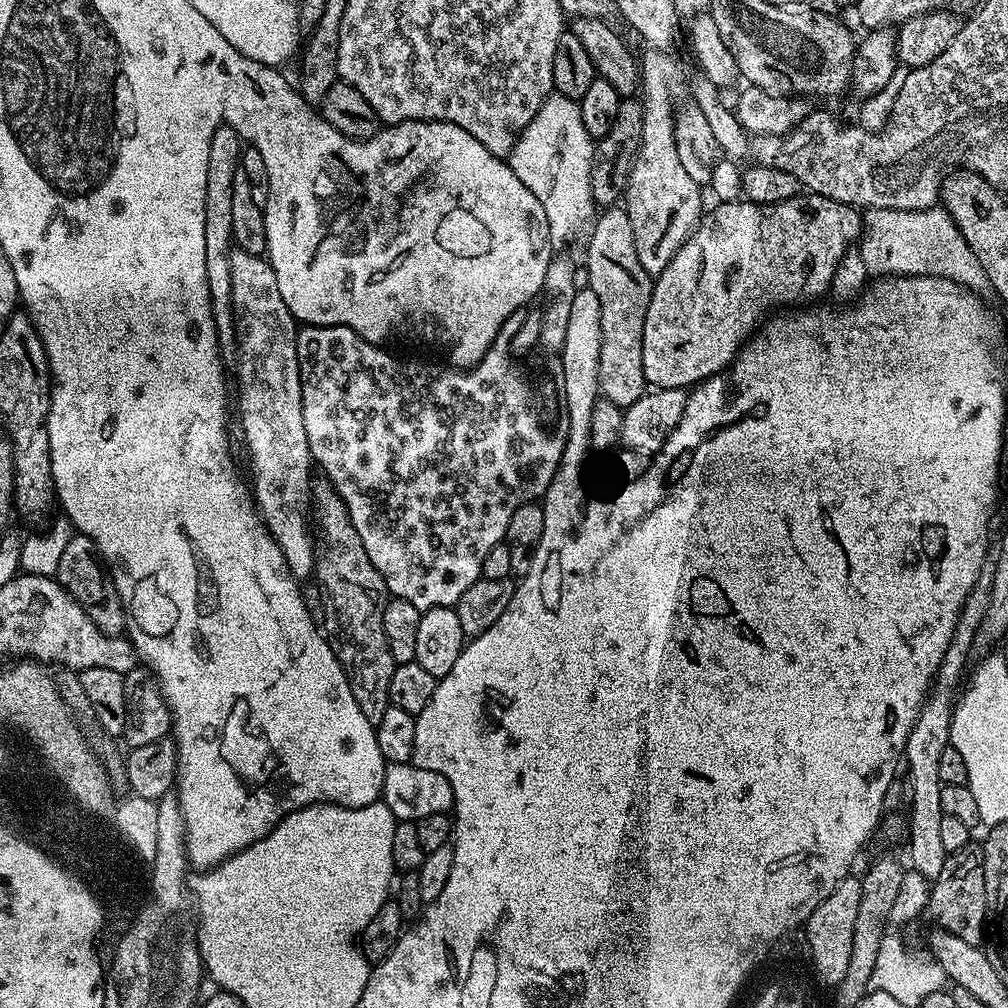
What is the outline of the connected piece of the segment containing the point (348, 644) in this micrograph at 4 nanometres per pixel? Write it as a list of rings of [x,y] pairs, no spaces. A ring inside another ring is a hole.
[[[326,478],[315,481],[312,492],[314,499],[314,516],[320,519],[320,532],[324,535],[324,548],[328,552],[320,552],[314,569],[315,579],[324,583],[324,612],[333,620],[332,632],[336,636],[344,636],[344,641],[338,644],[340,663],[350,673],[354,698],[358,706],[362,706],[362,714],[371,724],[376,725],[382,718],[382,714],[390,706],[388,695],[390,694],[390,680],[396,669],[396,659],[390,654],[390,646],[386,642],[386,634],[382,626],[382,614],[388,605],[390,593],[382,574],[370,562],[366,554],[366,546],[362,546],[362,538],[358,538],[358,530],[350,522],[350,514],[342,502],[342,498],[336,492],[335,486]]]

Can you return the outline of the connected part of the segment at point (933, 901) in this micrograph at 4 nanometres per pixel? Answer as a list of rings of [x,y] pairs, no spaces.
[[[966,847],[944,857],[942,874],[932,884],[932,893],[928,899],[927,915],[937,920],[945,932],[952,932],[966,942],[976,944],[984,936],[984,923],[989,923],[988,895],[984,877],[984,858],[979,851],[972,852]]]

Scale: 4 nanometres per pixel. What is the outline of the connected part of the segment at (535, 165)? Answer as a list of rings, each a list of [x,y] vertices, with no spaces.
[[[559,94],[549,96],[547,102],[538,110],[538,114],[534,114],[534,118],[520,132],[516,145],[512,147],[510,163],[514,174],[522,178],[526,190],[530,190],[530,194],[534,194],[538,202],[542,202],[542,210],[546,210],[548,237],[552,240],[553,245],[560,246],[566,243],[583,226],[584,219],[591,210],[594,210],[590,190],[594,163],[594,140],[582,124],[579,103]]]

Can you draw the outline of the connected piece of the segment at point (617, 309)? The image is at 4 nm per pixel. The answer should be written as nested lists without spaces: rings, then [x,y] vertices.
[[[623,207],[605,208],[599,213],[596,225],[592,228],[592,237],[588,240],[588,280],[587,287],[598,294],[598,306],[602,310],[602,334],[600,335],[600,353],[598,354],[598,382],[600,396],[614,402],[614,406],[626,409],[646,391],[644,371],[642,370],[642,332],[646,322],[646,310],[650,306],[650,294],[653,277],[638,260],[638,250],[634,250],[634,230],[630,218]]]

